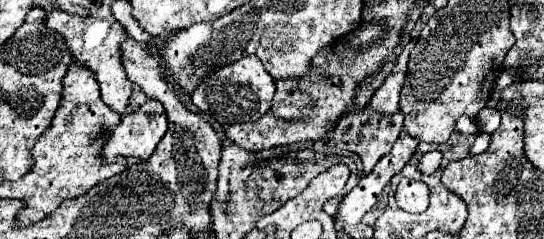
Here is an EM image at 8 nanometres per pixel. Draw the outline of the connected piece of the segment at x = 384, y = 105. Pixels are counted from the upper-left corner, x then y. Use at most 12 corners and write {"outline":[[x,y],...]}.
{"outline":[[411,39],[397,57],[393,73],[371,97],[369,107],[379,113],[399,109],[407,59],[417,45]]}

